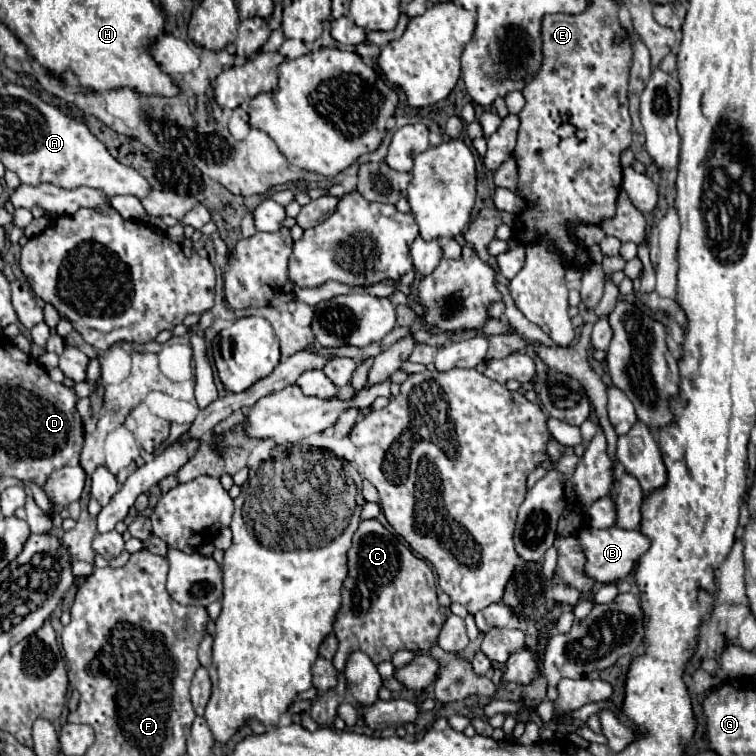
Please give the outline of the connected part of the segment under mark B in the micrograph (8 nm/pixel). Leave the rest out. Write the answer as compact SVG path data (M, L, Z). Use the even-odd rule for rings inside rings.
M582 527L578 531L578 541L582 545L582 553L586 555L584 573L600 583L616 583L624 579L636 565L638 557L648 551L650 541L640 531L626 531L618 527L610 529L594 529L594 527Z

